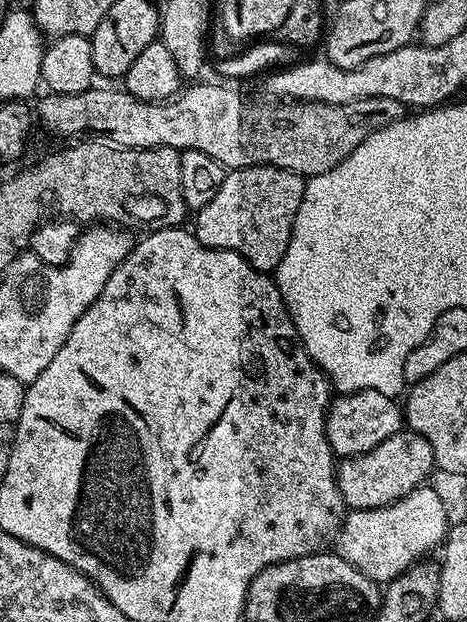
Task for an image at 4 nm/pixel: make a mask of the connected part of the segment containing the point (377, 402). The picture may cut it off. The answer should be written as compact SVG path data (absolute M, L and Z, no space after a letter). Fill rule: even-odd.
M355 390L353 394L340 394L333 397L328 403L328 415L324 417L326 436L332 453L341 457L354 457L378 448L382 440L390 440L390 436L397 434L406 422L401 403L396 401L397 399L391 394L373 390Z

